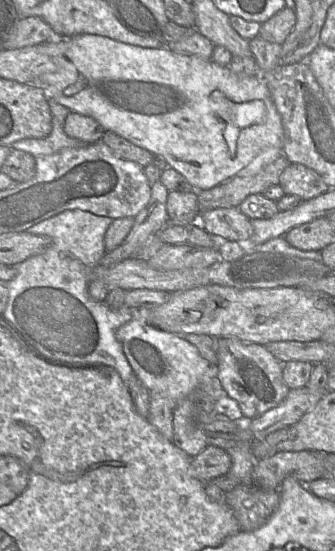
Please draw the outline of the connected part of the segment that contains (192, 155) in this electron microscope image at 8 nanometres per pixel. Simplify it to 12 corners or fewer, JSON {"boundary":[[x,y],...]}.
{"boundary":[[94,34],[39,44],[37,85],[193,190],[282,119],[262,76]]}

